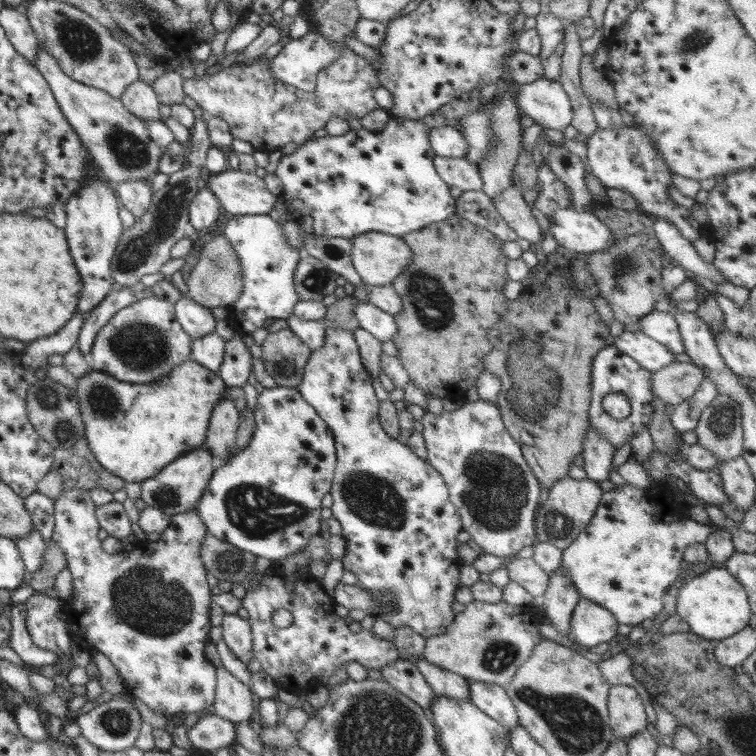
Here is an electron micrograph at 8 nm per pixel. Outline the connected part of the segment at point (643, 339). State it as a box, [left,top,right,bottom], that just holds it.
[612,330,675,373]

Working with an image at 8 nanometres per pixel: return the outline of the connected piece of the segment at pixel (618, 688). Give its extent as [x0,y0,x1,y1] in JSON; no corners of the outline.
[607,684,648,739]

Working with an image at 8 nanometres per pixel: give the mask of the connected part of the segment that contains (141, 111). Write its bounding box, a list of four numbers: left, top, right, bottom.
[119,79,161,121]

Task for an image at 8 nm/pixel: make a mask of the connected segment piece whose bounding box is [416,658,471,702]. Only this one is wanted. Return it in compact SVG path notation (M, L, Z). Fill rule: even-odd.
M426 659L417 660L417 667L424 680L436 695L452 697L461 701L470 701L469 681L458 673L440 668Z

